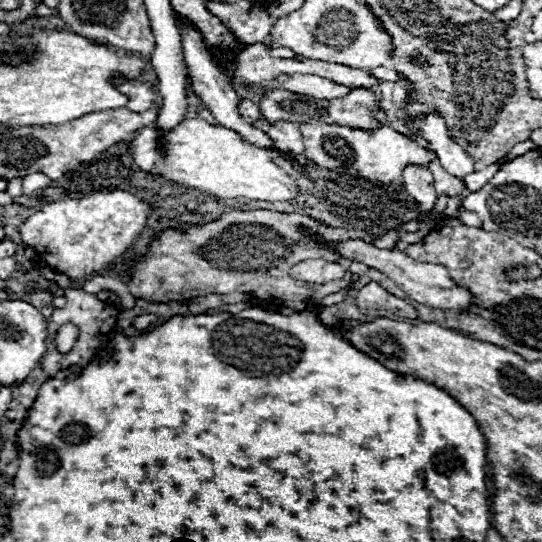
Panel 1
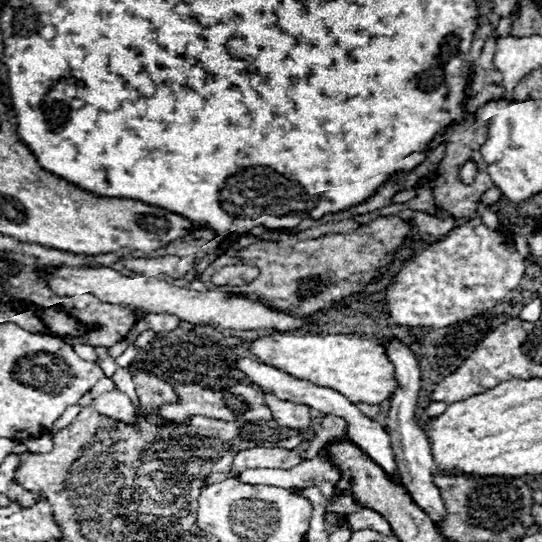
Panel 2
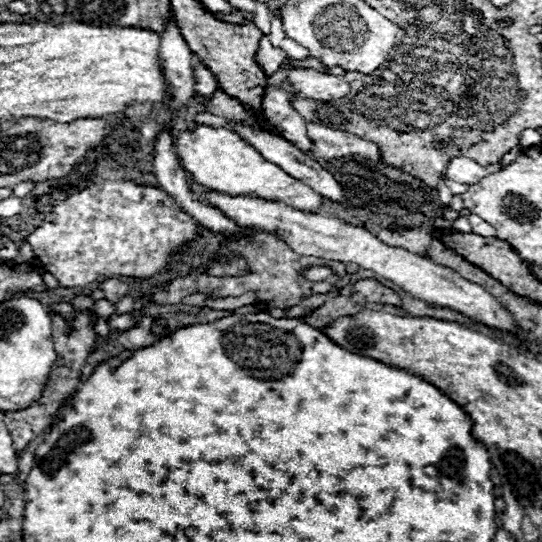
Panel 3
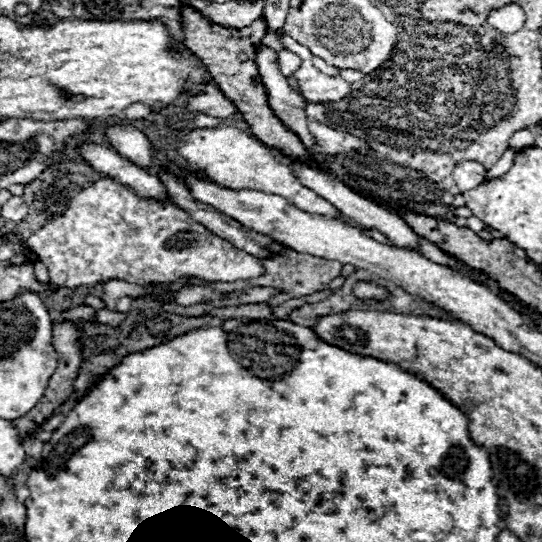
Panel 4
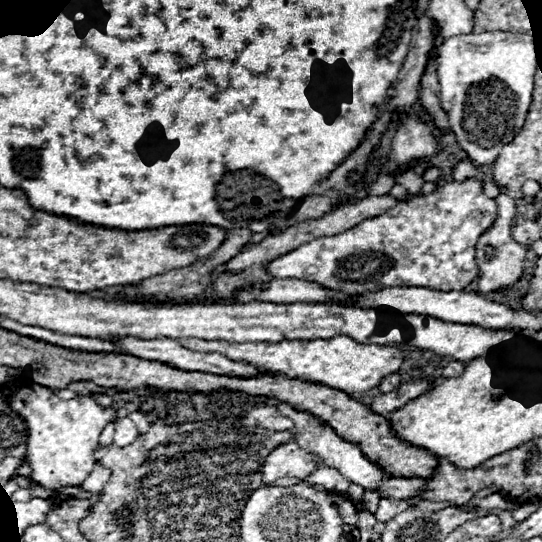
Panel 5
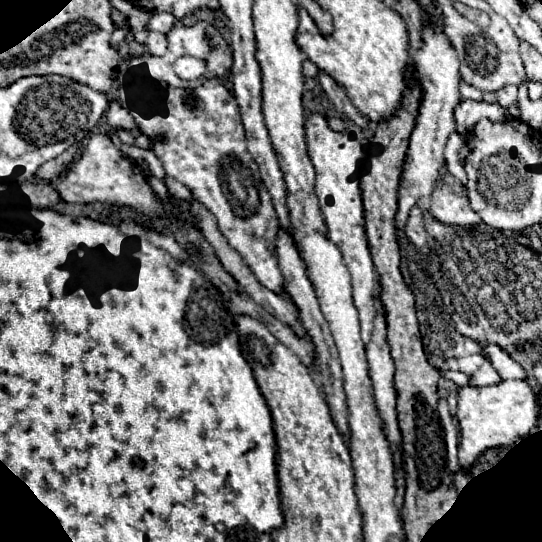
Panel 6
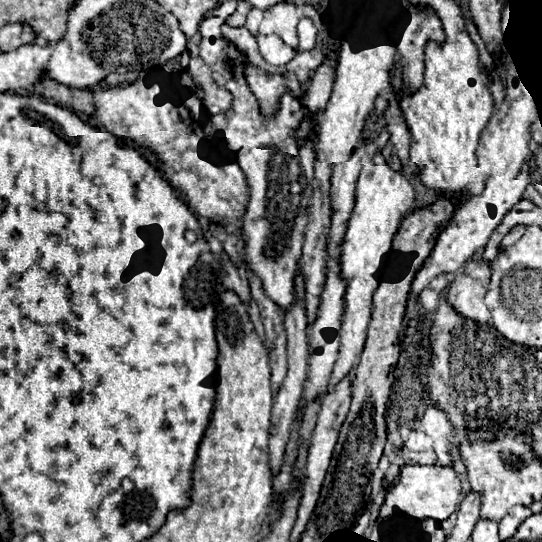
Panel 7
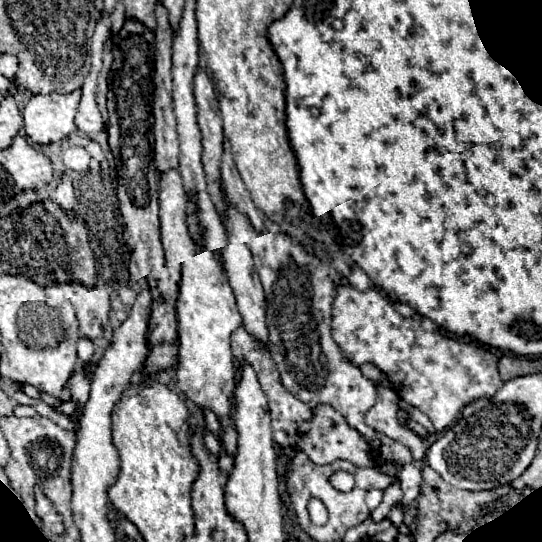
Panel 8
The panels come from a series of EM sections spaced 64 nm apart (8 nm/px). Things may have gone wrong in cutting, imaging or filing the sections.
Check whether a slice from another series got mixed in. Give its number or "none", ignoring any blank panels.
none

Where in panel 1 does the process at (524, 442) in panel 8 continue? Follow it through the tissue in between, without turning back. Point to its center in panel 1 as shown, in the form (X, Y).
(9, 337)

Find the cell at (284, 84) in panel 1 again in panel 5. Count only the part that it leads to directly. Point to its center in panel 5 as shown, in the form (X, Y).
(288, 460)

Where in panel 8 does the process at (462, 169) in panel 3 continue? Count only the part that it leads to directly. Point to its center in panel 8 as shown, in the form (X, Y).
(75, 158)

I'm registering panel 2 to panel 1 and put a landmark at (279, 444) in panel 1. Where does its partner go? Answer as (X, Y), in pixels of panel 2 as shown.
(226, 105)

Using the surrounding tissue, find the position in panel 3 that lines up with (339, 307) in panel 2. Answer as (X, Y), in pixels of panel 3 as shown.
(218, 222)

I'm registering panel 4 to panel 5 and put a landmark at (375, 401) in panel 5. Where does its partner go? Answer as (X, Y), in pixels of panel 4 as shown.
(223, 111)

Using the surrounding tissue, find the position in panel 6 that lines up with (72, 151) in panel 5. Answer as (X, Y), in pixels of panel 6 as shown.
(216, 497)

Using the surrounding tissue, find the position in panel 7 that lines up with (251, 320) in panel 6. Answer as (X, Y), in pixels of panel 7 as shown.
(239, 308)

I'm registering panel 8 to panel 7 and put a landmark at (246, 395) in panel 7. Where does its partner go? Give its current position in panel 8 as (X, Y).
(253, 147)

